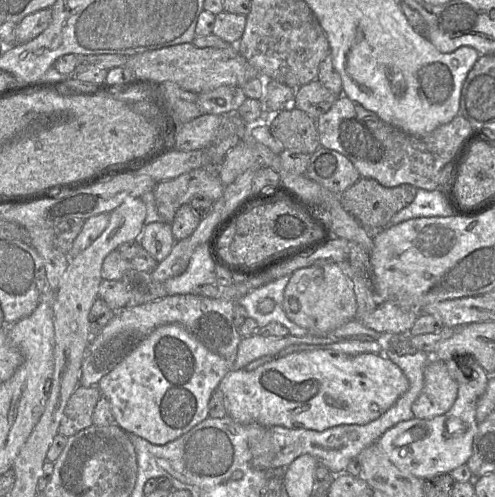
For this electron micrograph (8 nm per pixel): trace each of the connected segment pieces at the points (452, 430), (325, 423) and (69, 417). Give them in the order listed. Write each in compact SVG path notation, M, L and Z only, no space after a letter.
M456 399L450 410L431 419L412 418L388 429L376 442L388 459L401 471L425 480L451 473L468 462L474 437L478 431L476 403L459 406Z
M317 349L274 357L251 371L230 370L217 389L225 397L228 416L239 424L324 431L339 425L363 425L376 420L407 392L409 381L403 371L384 354L366 352L348 355L330 349Z
M97 386L77 387L64 409L58 433L68 438L93 425L92 415L100 397Z

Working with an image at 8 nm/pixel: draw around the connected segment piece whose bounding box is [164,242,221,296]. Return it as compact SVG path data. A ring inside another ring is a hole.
M213 243L198 246L186 271L164 282L168 296L197 293L202 285L217 284L216 265L221 266Z

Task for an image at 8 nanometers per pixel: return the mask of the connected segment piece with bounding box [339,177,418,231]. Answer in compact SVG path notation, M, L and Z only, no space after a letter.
M361 177L355 184L339 195L343 208L369 231L380 231L390 225L391 218L409 205L418 188L410 184L384 187L372 178Z

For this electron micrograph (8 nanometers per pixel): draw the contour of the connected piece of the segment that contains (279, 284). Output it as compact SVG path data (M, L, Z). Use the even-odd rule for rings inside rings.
M286 275L256 288L243 297L237 303L247 311L248 317L253 318L259 327L264 327L270 322L277 322L289 330L289 335L303 337L312 335L307 329L291 321L284 309L284 290L290 280Z

